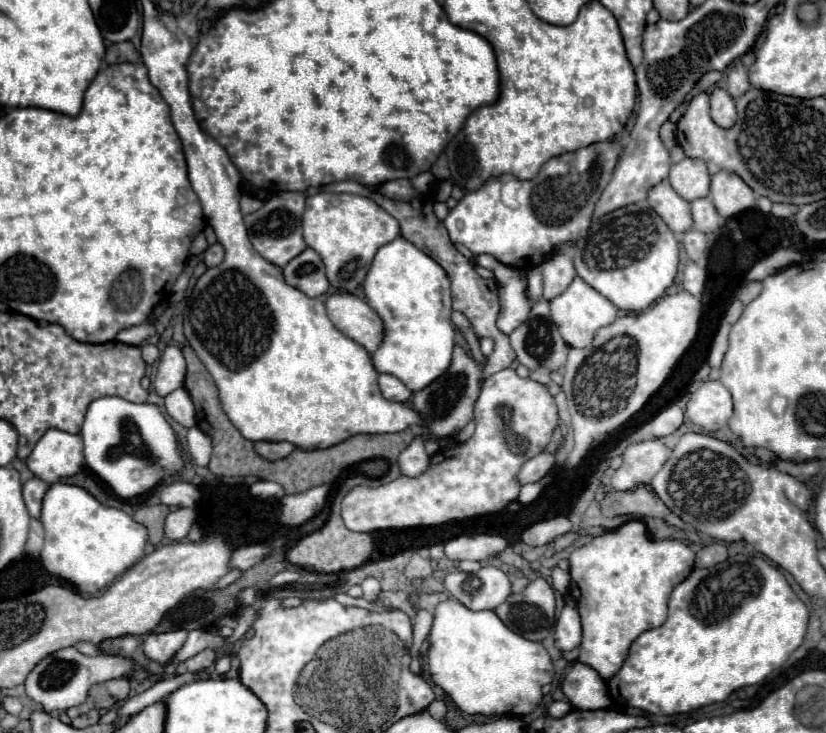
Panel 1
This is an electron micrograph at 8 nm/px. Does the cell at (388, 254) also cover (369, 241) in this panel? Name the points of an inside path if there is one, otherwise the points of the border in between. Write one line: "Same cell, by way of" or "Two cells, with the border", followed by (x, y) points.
Two cells, with the border (361, 289), (377, 251), (383, 245), (389, 243), (389, 241), (400, 236)

